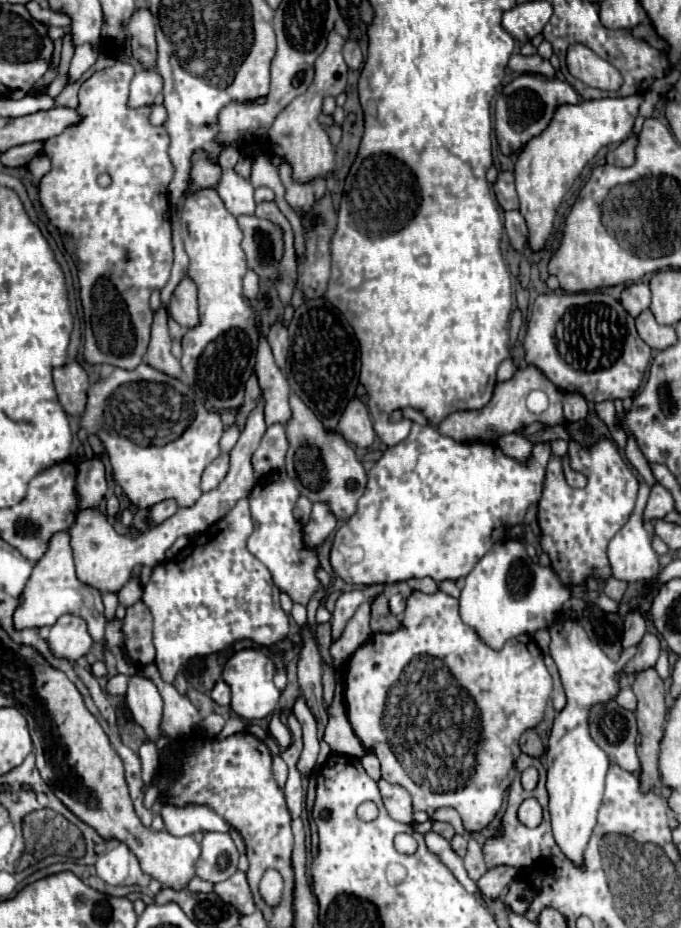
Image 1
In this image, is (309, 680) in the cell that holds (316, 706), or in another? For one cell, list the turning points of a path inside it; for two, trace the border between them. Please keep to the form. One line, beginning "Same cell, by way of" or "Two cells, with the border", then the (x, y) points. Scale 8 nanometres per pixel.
Same cell, by way of (312, 698)

